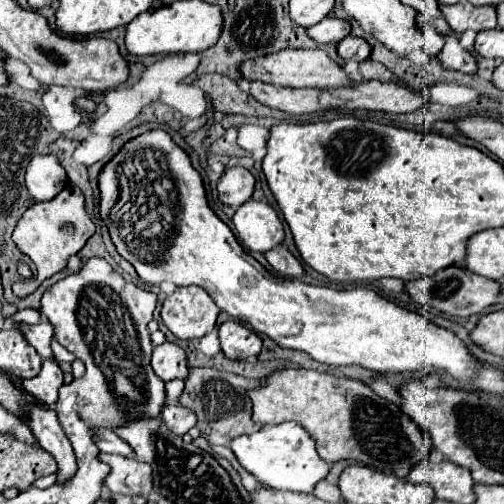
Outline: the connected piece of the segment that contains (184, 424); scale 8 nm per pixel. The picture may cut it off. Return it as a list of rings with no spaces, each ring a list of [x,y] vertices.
[[[163,404],[161,418],[167,424],[167,428],[179,436],[187,434],[197,424],[195,414],[181,404]]]

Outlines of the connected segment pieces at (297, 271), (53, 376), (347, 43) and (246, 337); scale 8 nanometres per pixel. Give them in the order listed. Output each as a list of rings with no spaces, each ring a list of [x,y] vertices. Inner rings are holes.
[[[283,244],[275,246],[275,250],[269,250],[269,254],[265,254],[265,258],[273,266],[273,270],[285,278],[299,278],[303,274],[301,262]]]
[[[43,360],[41,372],[31,380],[23,380],[23,386],[29,394],[51,406],[57,402],[59,388],[63,386],[63,370],[57,366],[55,360]]]
[[[355,36],[343,38],[337,44],[337,50],[339,50],[339,56],[343,60],[357,60],[357,62],[367,60],[371,54],[371,46],[363,38],[355,38]]]
[[[227,320],[219,326],[221,350],[231,360],[243,360],[247,356],[257,356],[261,352],[261,338],[235,320]]]

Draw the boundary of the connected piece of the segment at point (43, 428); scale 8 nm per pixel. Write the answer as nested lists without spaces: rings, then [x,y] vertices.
[[[31,406],[27,414],[31,414],[31,424],[27,426],[35,434],[39,446],[43,446],[59,464],[57,482],[69,480],[75,474],[77,464],[75,464],[71,442],[63,434],[63,428],[59,426],[55,410],[47,406]]]

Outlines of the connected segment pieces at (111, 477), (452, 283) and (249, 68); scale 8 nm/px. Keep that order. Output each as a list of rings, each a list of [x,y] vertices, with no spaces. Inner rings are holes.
[[[99,454],[99,460],[109,464],[109,474],[103,480],[105,486],[111,492],[119,492],[119,494],[141,494],[141,496],[149,496],[153,482],[151,482],[151,466],[137,462],[135,458],[123,458],[123,456],[115,456],[115,454]]]
[[[451,266],[451,268],[443,268],[439,270],[435,276],[431,278],[421,278],[421,280],[413,280],[407,282],[407,292],[411,294],[413,300],[417,300],[419,304],[427,304],[431,308],[437,308],[445,314],[451,316],[471,316],[471,314],[479,314],[481,310],[485,310],[487,306],[495,304],[499,294],[501,294],[501,284],[483,276],[477,276],[473,272],[469,272],[463,266]]]
[[[279,50],[269,56],[259,56],[245,60],[239,66],[239,72],[249,82],[267,82],[273,86],[289,86],[289,88],[337,88],[337,86],[349,86],[353,84],[341,66],[337,66],[323,50]]]

